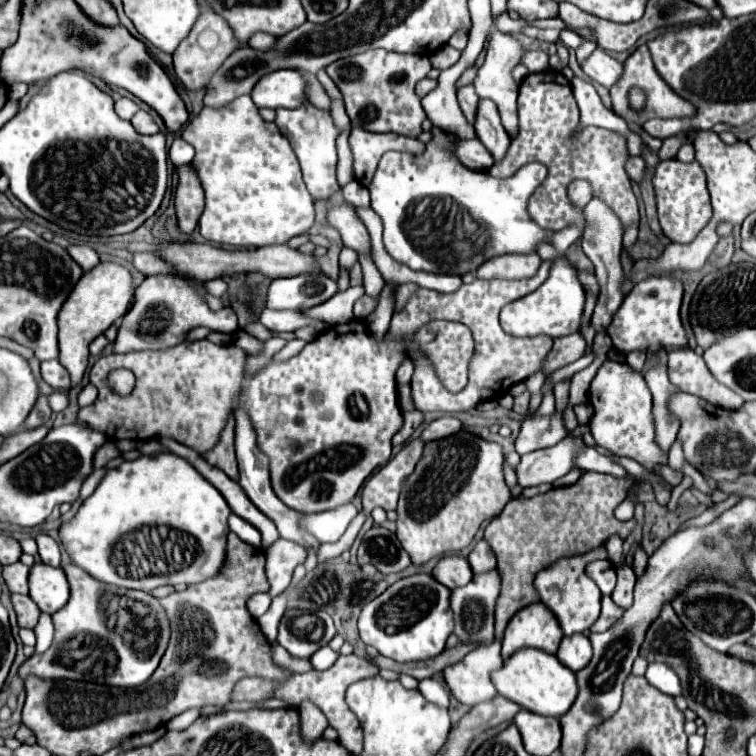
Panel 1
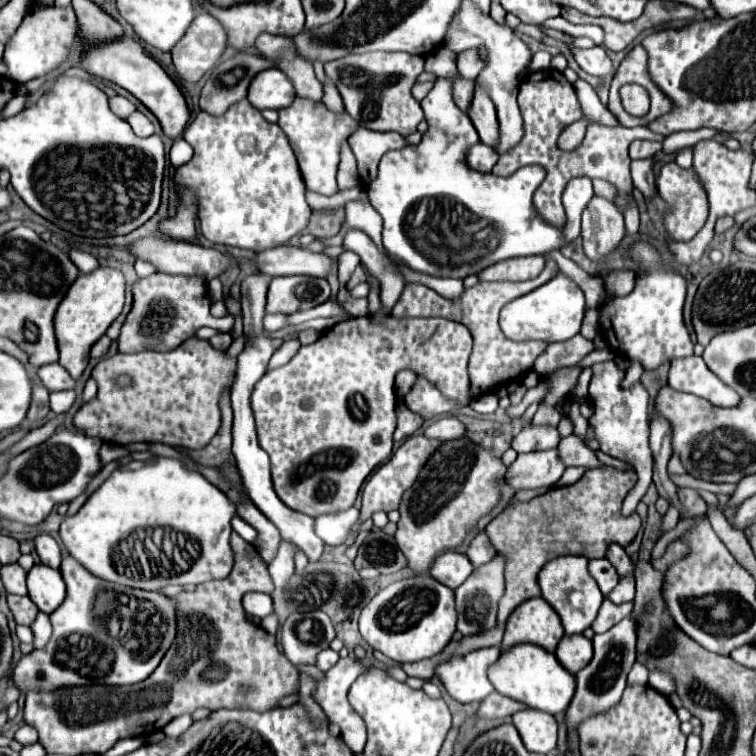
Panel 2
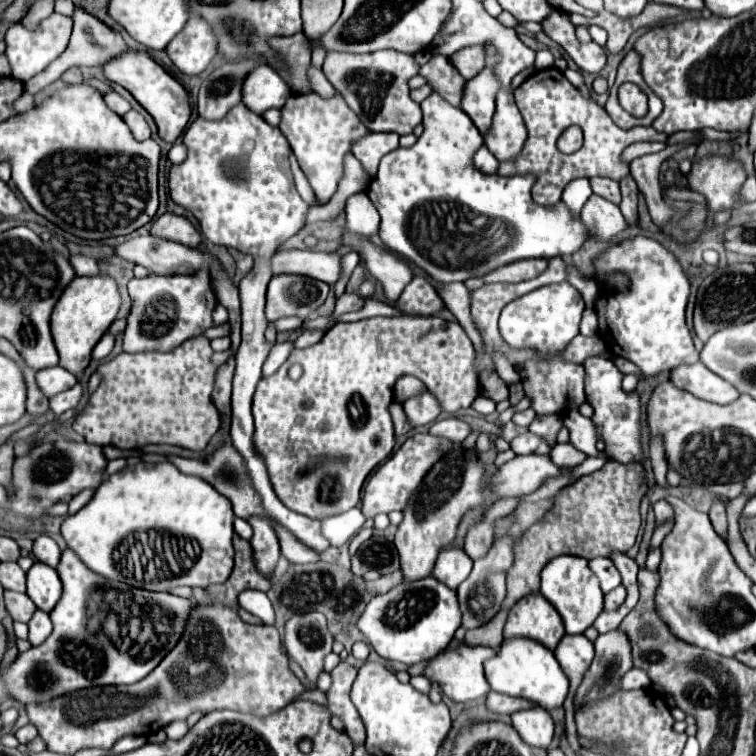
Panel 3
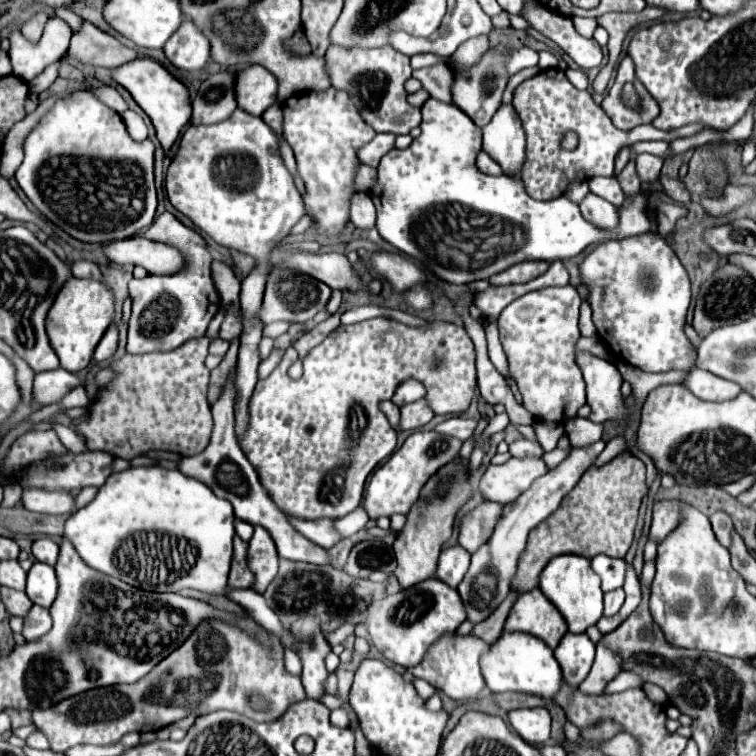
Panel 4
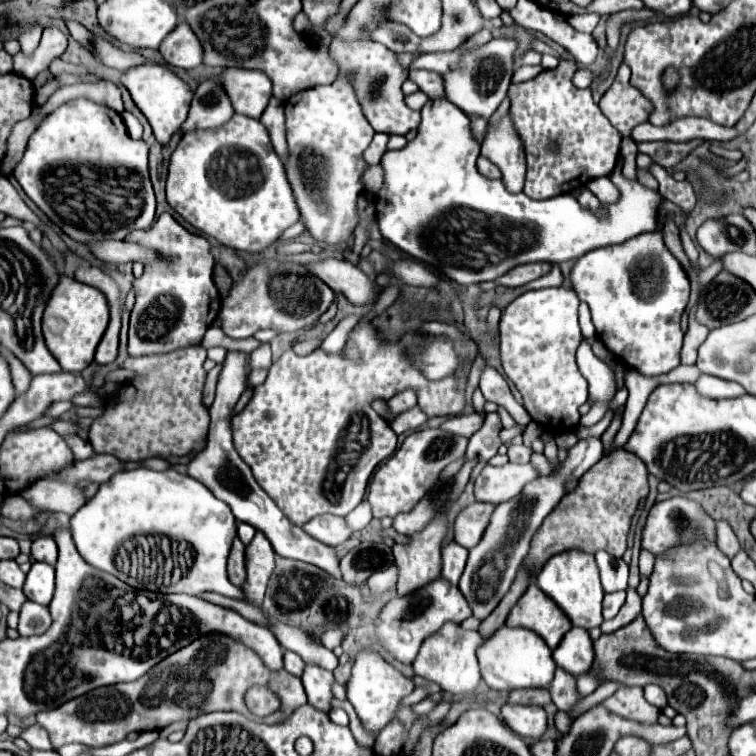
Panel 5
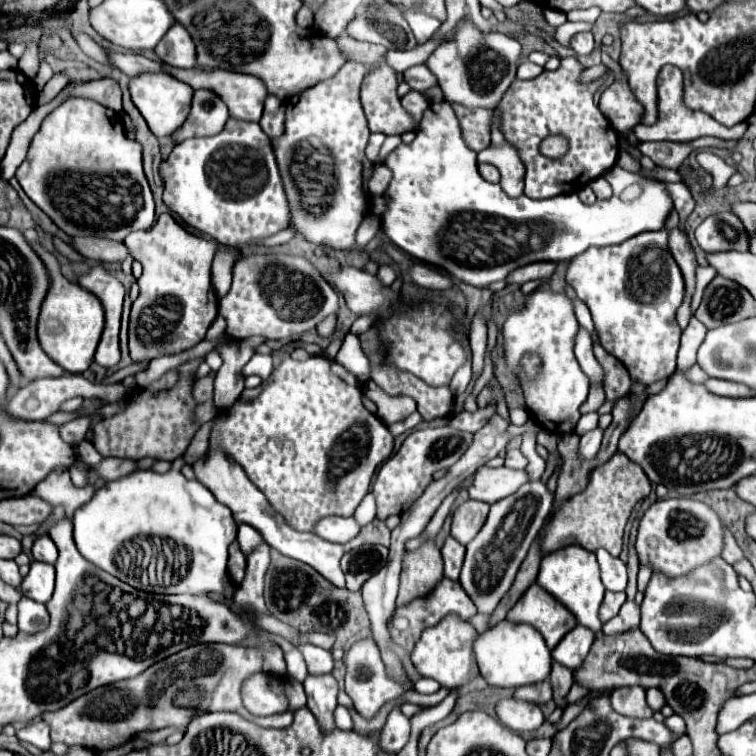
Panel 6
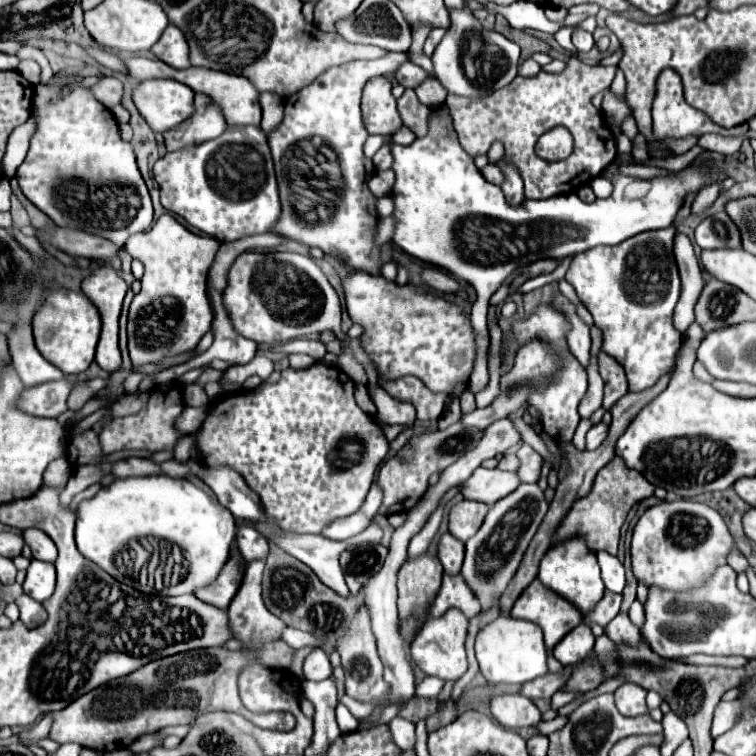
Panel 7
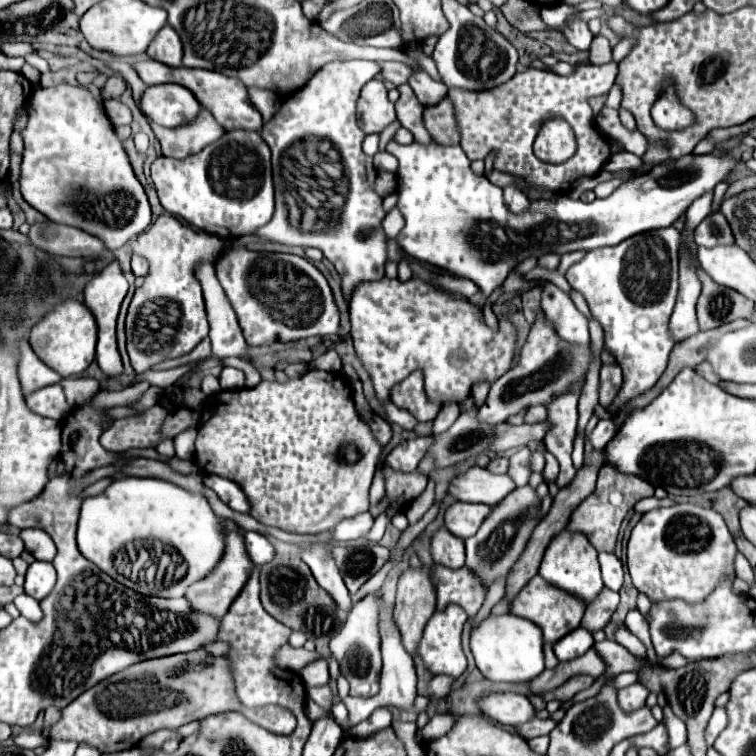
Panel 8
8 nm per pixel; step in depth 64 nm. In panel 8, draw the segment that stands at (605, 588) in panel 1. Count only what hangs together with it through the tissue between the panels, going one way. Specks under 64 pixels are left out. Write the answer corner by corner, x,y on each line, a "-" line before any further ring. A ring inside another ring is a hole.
600,552
598,560
600,560
600,568
602,568
604,586
618,592
622,588
622,578
624,578
622,562
614,554
608,554
608,552

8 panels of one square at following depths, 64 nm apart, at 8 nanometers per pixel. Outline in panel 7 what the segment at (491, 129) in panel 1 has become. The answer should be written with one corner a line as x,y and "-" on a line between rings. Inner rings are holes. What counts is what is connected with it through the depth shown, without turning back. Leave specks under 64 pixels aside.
452,10
450,20
452,24
446,36
432,54
434,78
448,90
448,94
478,100
508,86
518,74
520,46
494,30
482,28
480,20
468,10

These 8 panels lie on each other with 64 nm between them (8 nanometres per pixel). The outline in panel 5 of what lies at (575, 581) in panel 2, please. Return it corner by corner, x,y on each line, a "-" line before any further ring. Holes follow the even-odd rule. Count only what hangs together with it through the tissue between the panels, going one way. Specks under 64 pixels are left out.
568,550
558,556
552,556
546,566
542,566
542,572
536,576
536,586
550,596
562,612
568,616
572,626
576,628
594,628
602,624
602,586
598,568
594,566
594,556
580,552
580,550

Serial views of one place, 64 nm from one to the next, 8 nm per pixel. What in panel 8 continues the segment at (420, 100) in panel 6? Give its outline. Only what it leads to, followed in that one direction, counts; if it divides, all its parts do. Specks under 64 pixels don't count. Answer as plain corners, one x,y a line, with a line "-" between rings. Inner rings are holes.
400,86
400,100
396,102
396,114
404,128
408,128
414,134
416,142
430,142
432,136
428,134
424,126
424,106
418,102
410,86

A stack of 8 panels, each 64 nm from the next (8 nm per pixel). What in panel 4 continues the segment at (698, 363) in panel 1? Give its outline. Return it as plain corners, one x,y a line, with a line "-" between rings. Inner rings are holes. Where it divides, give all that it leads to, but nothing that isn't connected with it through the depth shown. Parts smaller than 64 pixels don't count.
692,368
684,382
682,382
694,396
702,398
702,400
710,400
710,402
726,402
736,398
742,390
738,384
730,382
730,380
722,380
720,376
708,372
708,370
700,370
700,368

